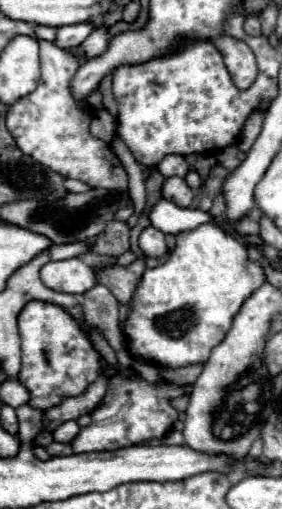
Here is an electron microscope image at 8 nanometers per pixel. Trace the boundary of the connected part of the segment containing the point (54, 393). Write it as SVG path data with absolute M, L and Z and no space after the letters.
M38 300L28 302L18 314L18 330L22 340L22 366L18 382L30 392L28 406L46 412L48 408L58 406L64 398L84 394L98 378L100 354L64 308Z

